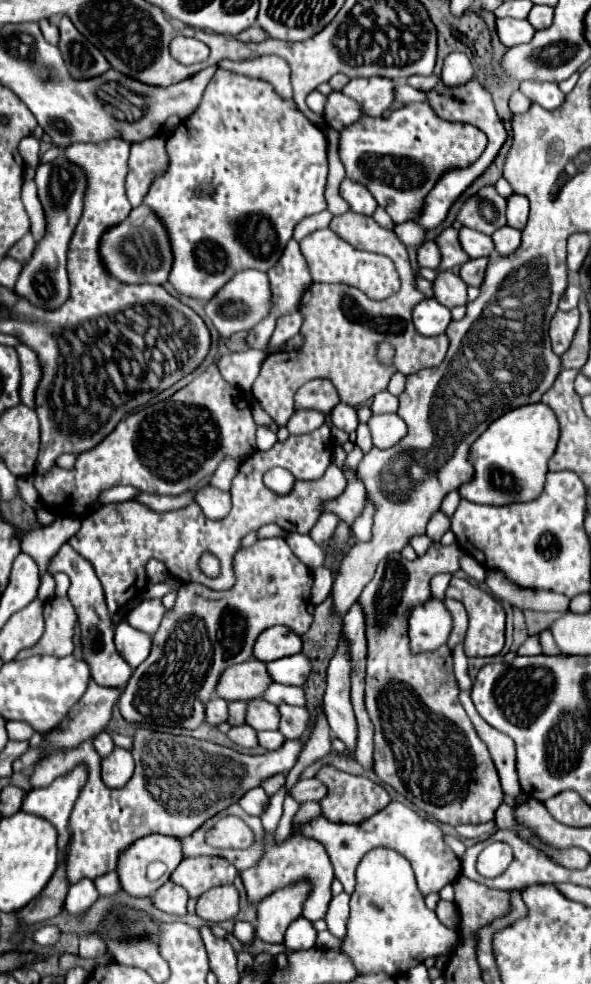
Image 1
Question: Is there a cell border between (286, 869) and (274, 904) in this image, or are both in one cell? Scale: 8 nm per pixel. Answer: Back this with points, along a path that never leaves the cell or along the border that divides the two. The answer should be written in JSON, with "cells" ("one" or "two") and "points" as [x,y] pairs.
{"cells":"two","points":[[257,905],[266,896],[276,892],[276,890],[294,884],[294,882],[305,877],[309,878],[311,883]]}

